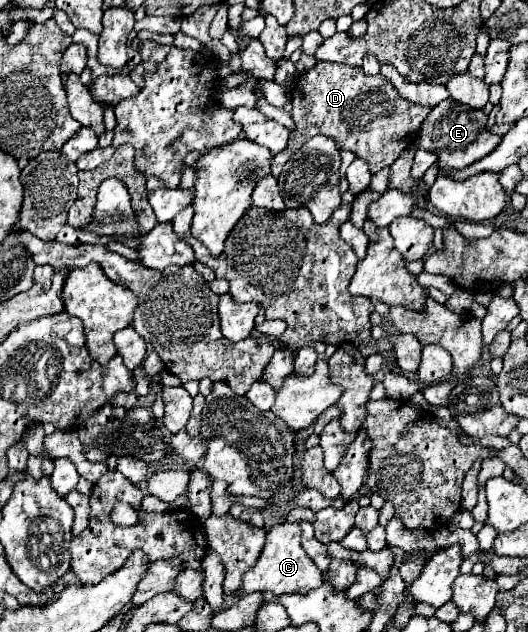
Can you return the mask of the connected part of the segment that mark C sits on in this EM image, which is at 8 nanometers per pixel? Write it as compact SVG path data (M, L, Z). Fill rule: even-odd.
M284 521L284 523L274 525L266 535L266 545L264 545L264 551L262 551L258 563L250 571L244 573L242 591L244 593L270 591L278 597L278 595L306 593L306 591L312 591L312 589L320 587L324 583L322 571L318 571L314 561L306 555L300 539L302 539L302 529L298 527L298 523Z

